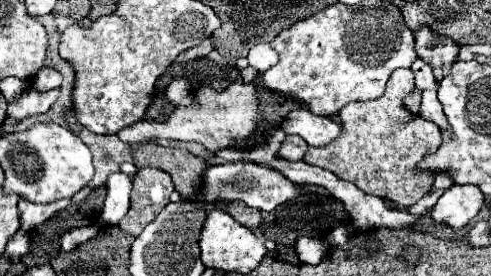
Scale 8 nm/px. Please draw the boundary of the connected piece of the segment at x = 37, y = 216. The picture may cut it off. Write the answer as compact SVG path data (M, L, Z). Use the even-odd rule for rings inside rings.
M20 197L18 201L18 211L20 211L20 229L30 231L32 227L44 223L48 217L52 217L54 211L66 209L70 205L70 199L62 199L62 201L54 201L50 205L38 205L32 201L26 201Z

